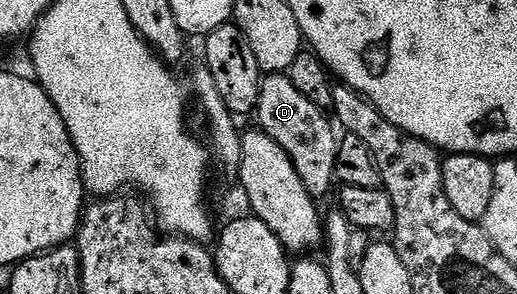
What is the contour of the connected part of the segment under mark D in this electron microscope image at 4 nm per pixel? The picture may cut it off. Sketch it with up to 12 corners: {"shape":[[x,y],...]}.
{"shape":[[286,75],[264,76],[258,128],[305,191],[336,184],[340,138]]}

